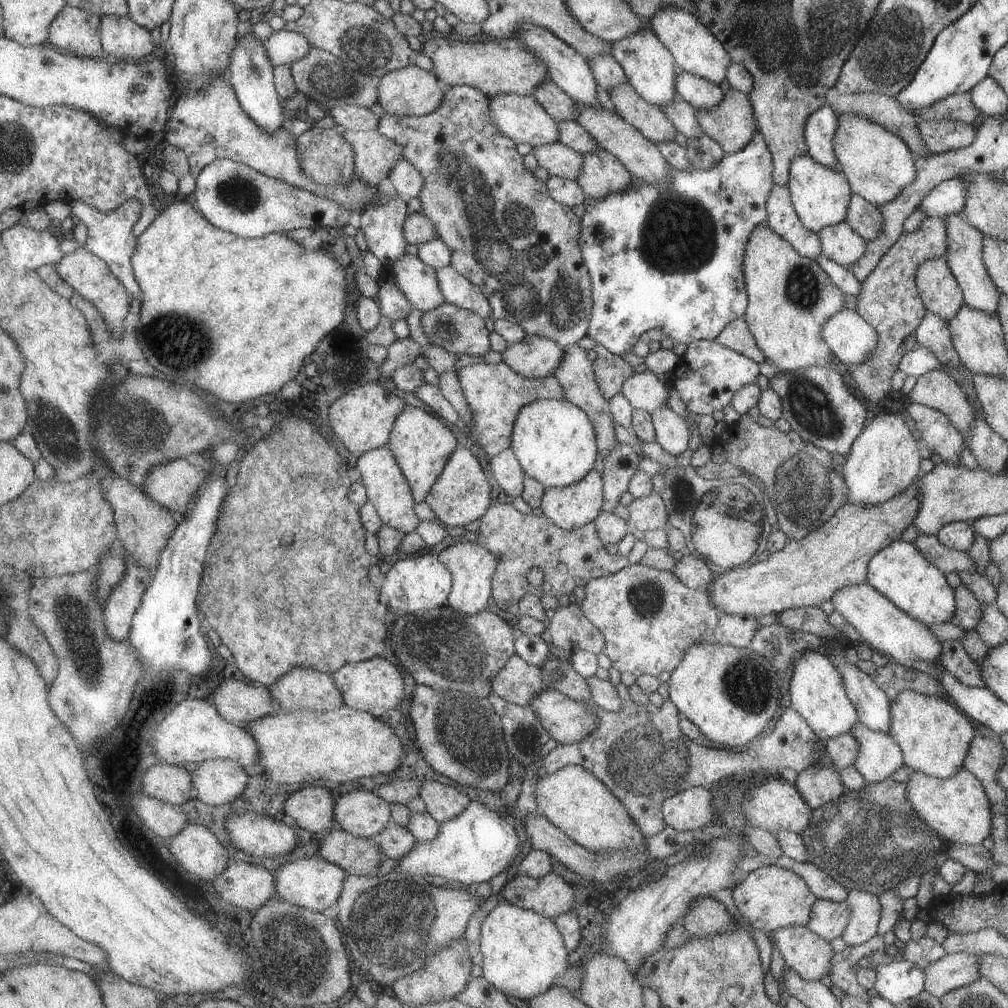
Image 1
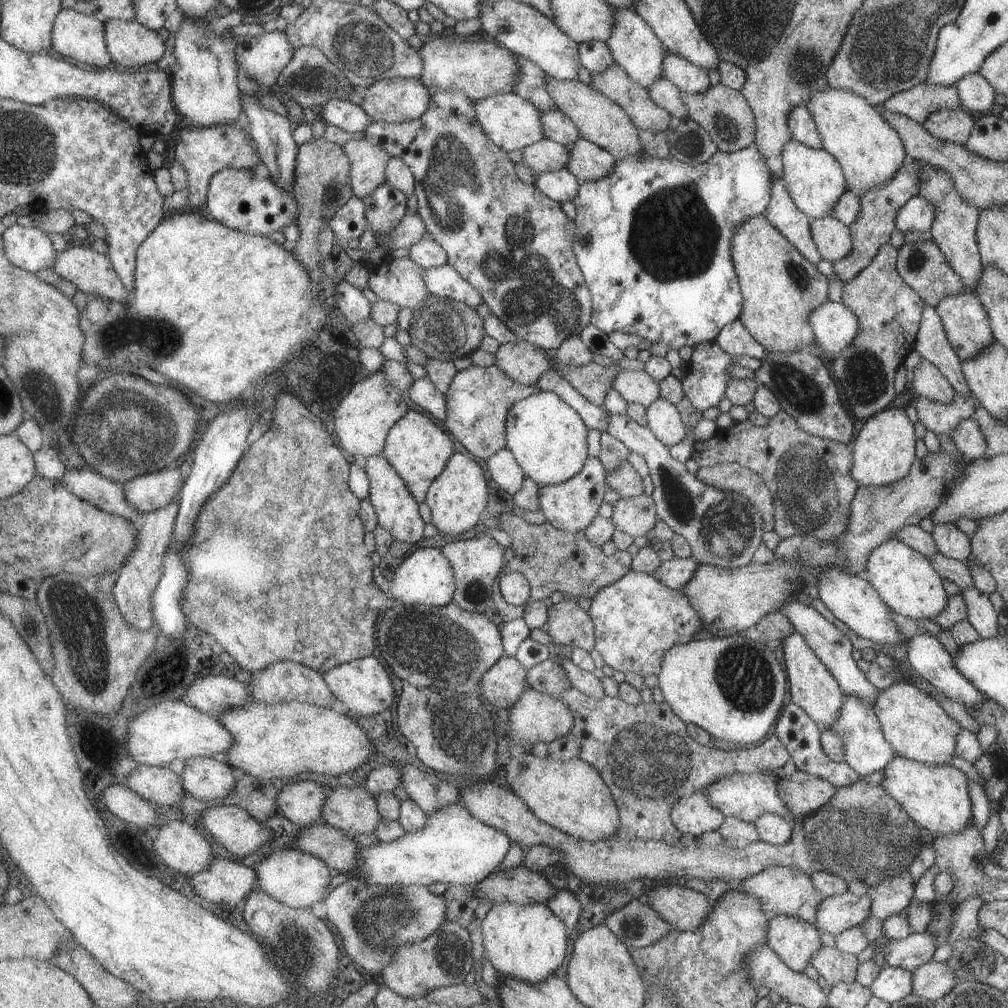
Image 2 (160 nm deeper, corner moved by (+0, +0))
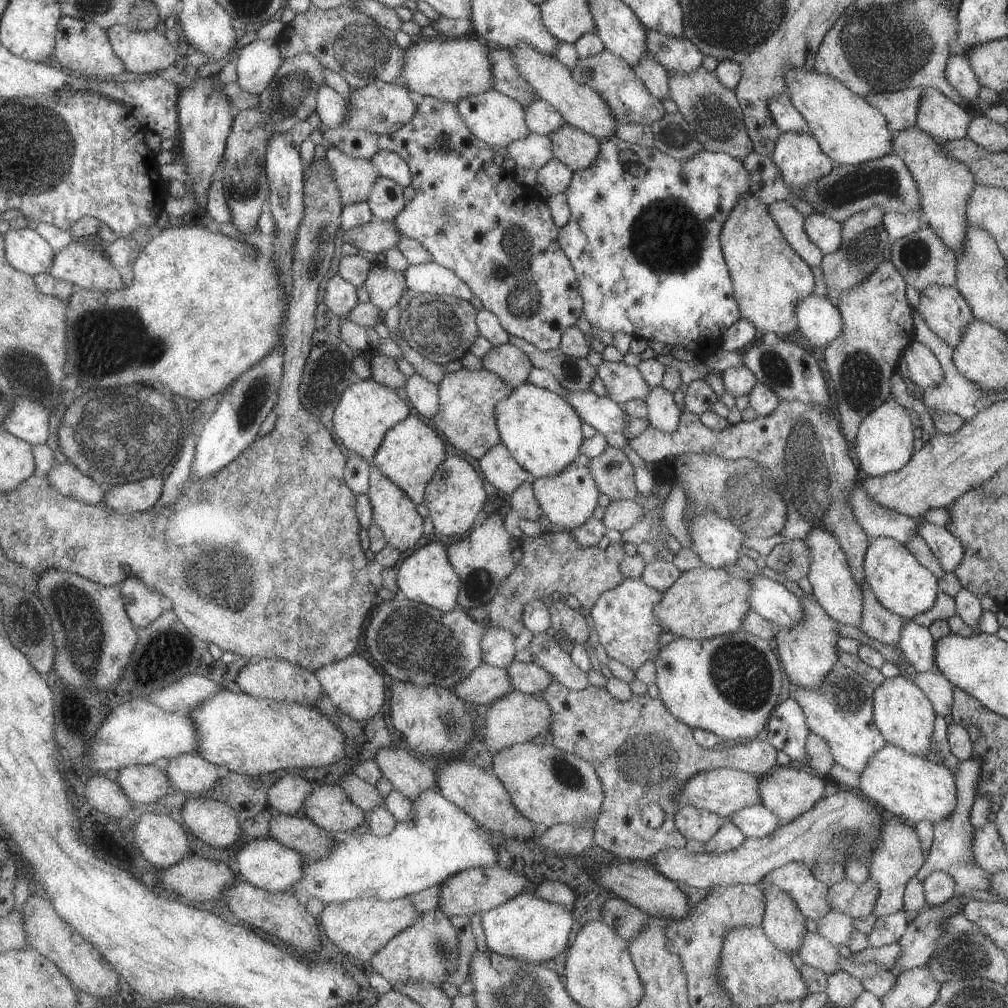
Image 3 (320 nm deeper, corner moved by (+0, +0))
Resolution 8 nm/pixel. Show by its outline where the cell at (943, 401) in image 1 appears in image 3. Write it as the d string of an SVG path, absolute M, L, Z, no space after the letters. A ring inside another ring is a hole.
M911 341L903 350L908 378L919 388L940 383L943 378L941 365L935 355L924 344Z

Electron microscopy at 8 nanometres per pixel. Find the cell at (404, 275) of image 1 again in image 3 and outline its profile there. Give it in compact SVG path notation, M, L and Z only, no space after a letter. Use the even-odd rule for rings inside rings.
M375 264L372 266L369 278L365 281L363 287L369 294L369 300L384 312L397 306L399 304L399 298L403 296L405 289L409 289L404 271L393 271Z

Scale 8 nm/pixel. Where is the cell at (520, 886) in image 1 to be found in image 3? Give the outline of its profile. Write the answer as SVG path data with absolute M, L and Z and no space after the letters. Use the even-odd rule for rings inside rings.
M494 867L470 868L460 872L458 875L450 876L444 880L440 886L440 897L437 908L449 916L473 916L473 914L482 914L489 909L503 904L507 899L512 899L520 894L521 891L531 891L534 887L533 882L529 882L525 875Z

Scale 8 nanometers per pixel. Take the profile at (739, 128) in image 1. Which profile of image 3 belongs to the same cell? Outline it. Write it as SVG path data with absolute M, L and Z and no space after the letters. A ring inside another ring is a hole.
M699 65L688 73L668 73L668 98L673 100L682 117L693 127L702 149L712 153L724 152L734 159L743 159L752 151L742 112L734 91L723 86L713 71Z

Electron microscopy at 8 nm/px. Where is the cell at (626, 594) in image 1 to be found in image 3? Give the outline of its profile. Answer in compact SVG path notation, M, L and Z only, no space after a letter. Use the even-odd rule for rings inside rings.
M623 579L615 588L603 591L590 608L589 616L609 659L617 660L631 672L637 670L646 660L656 657L661 646L657 645L657 636L662 633L653 616L652 608L662 597L662 593L649 588L640 579Z

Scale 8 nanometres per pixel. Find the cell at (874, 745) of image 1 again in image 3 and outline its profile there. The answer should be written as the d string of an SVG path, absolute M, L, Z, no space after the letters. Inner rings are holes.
M836 662L816 689L803 688L797 683L789 682L789 690L789 698L794 700L805 715L807 728L825 740L834 762L845 770L859 774L869 756L887 743L873 720L873 685L853 672L853 669Z

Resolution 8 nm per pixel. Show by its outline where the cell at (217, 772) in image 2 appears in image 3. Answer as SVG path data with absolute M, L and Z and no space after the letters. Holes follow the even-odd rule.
M197 752L169 758L165 771L173 788L187 797L203 796L219 782L223 774L221 768Z

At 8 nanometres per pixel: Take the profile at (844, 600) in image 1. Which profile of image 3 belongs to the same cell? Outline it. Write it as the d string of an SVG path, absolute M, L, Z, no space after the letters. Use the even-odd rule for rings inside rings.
M825 527L812 528L802 540L809 550L807 580L812 586L812 595L819 606L839 624L855 627L859 624L863 608L862 590L853 580L844 552L835 535Z

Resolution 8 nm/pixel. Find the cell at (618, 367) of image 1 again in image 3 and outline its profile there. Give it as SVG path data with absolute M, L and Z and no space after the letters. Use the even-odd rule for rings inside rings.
M508 335L508 342L519 347L533 367L549 371L565 391L588 390L596 374L596 368L590 366L585 359L568 357L558 348L540 351L513 335Z

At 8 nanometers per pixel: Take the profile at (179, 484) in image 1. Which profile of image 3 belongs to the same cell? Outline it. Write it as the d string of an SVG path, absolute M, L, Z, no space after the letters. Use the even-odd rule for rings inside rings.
M165 476L149 477L134 483L110 487L105 495L105 507L125 515L152 509L161 498Z

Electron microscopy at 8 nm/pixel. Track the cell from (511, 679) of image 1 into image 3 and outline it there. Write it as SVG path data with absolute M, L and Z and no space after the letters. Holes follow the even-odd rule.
M481 663L470 675L454 686L457 693L469 706L481 709L508 695L512 683L506 668L492 667Z

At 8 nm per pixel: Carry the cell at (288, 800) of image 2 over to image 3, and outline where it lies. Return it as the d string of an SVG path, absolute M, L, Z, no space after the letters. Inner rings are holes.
M289 771L269 789L269 806L288 815L304 815L305 801L314 789L314 784L297 775L296 771Z

